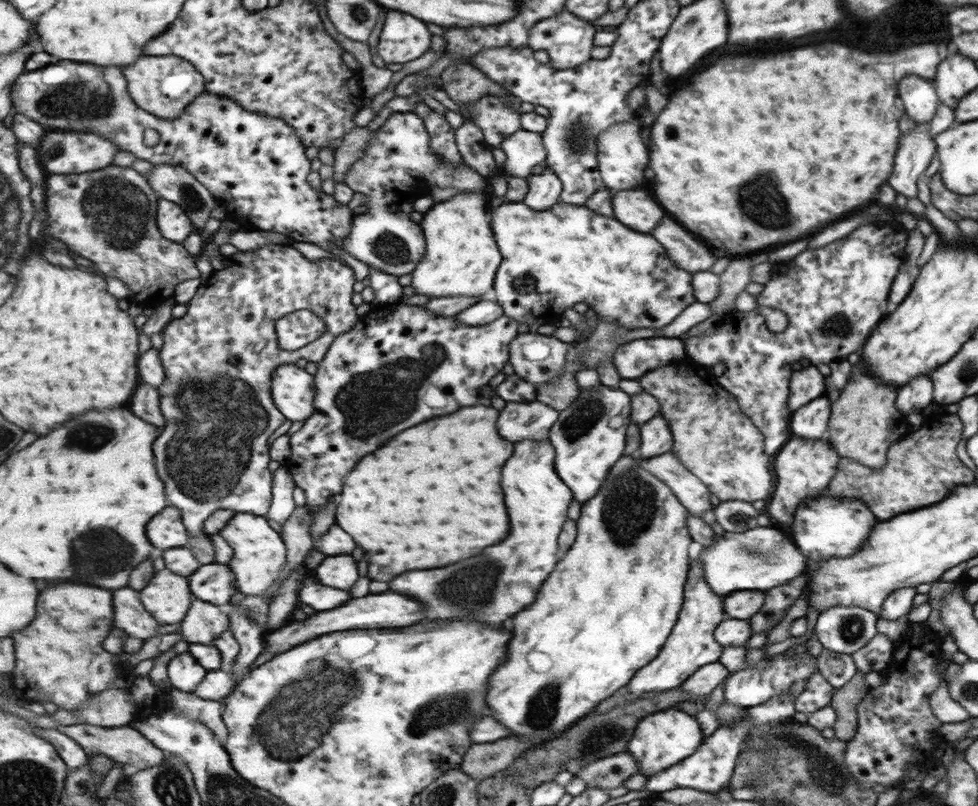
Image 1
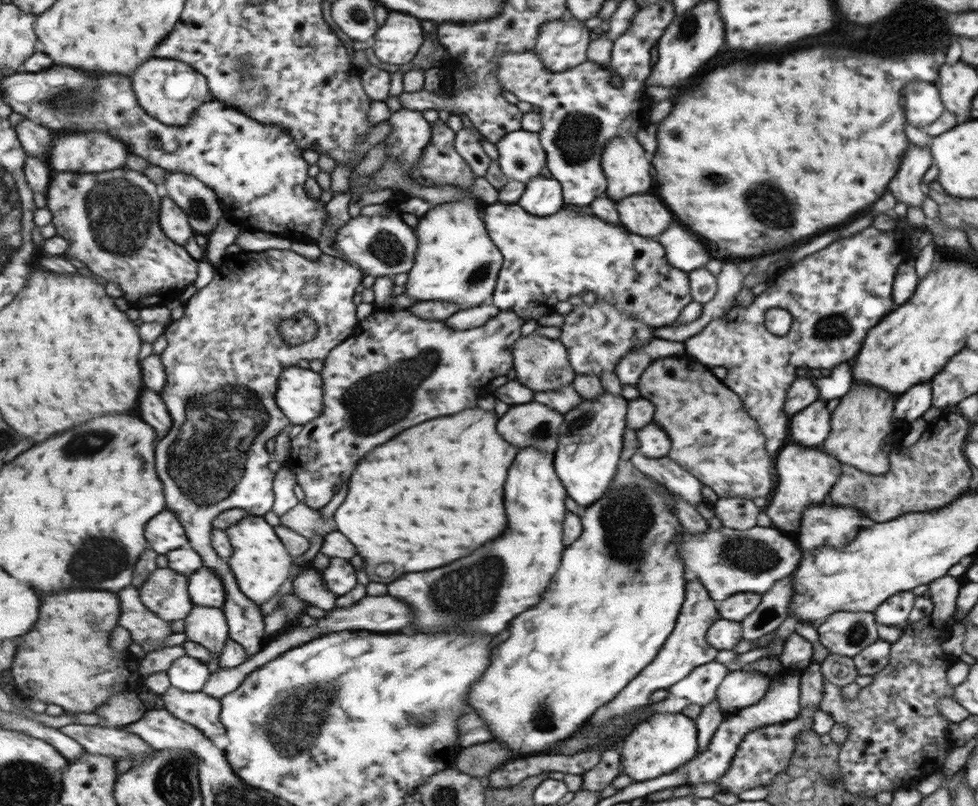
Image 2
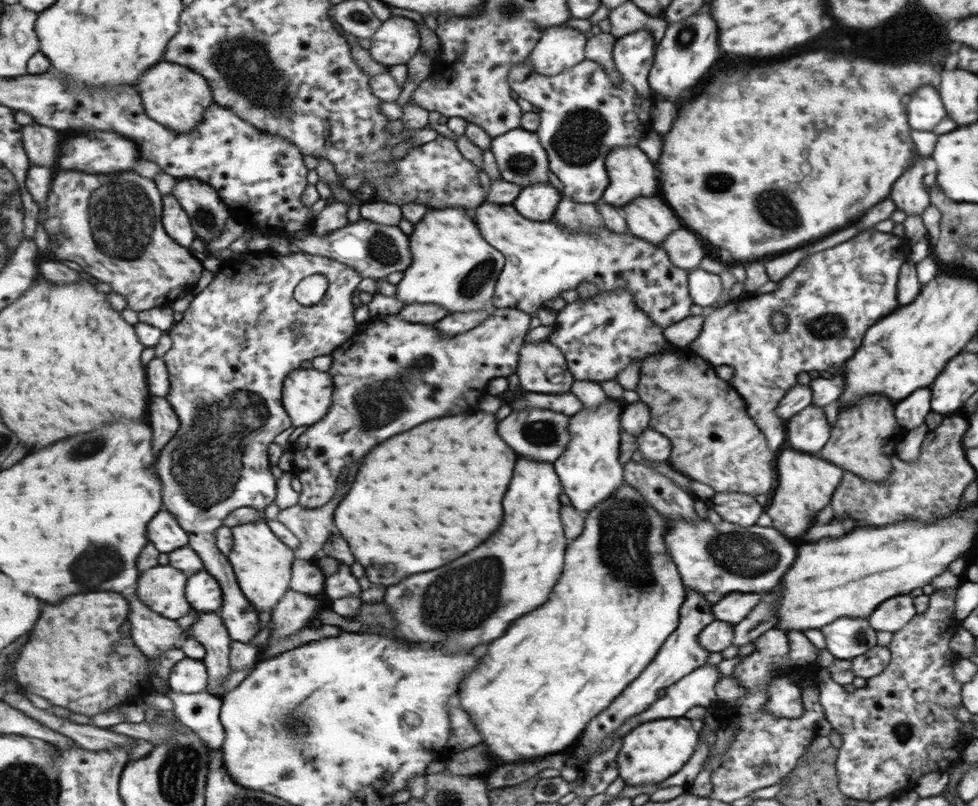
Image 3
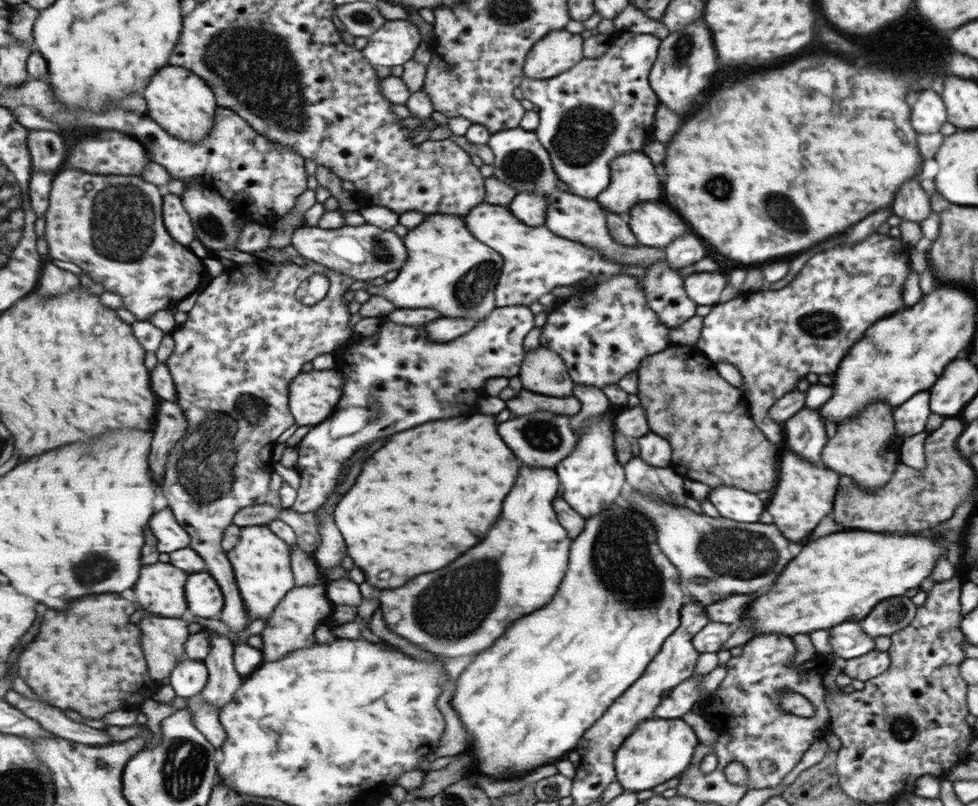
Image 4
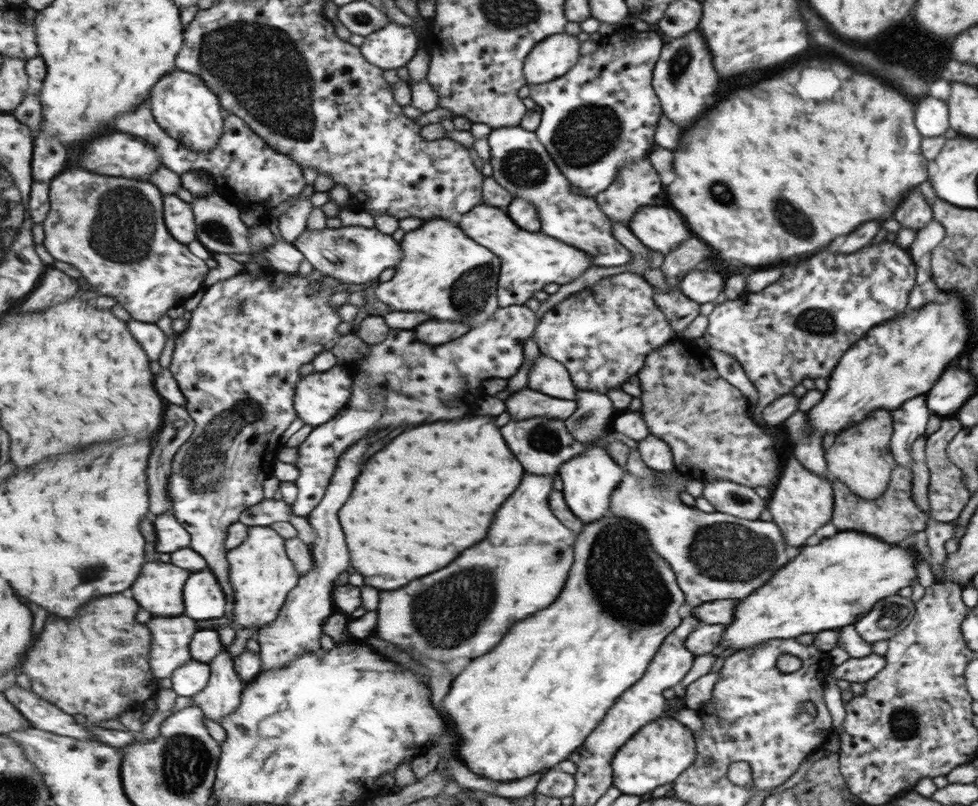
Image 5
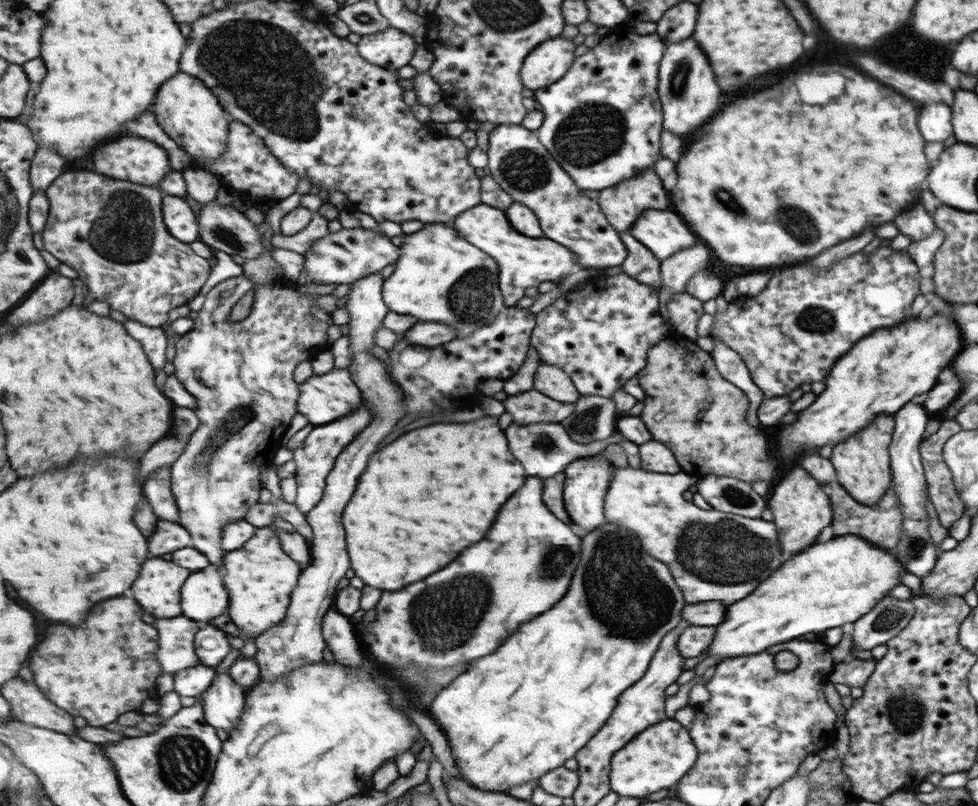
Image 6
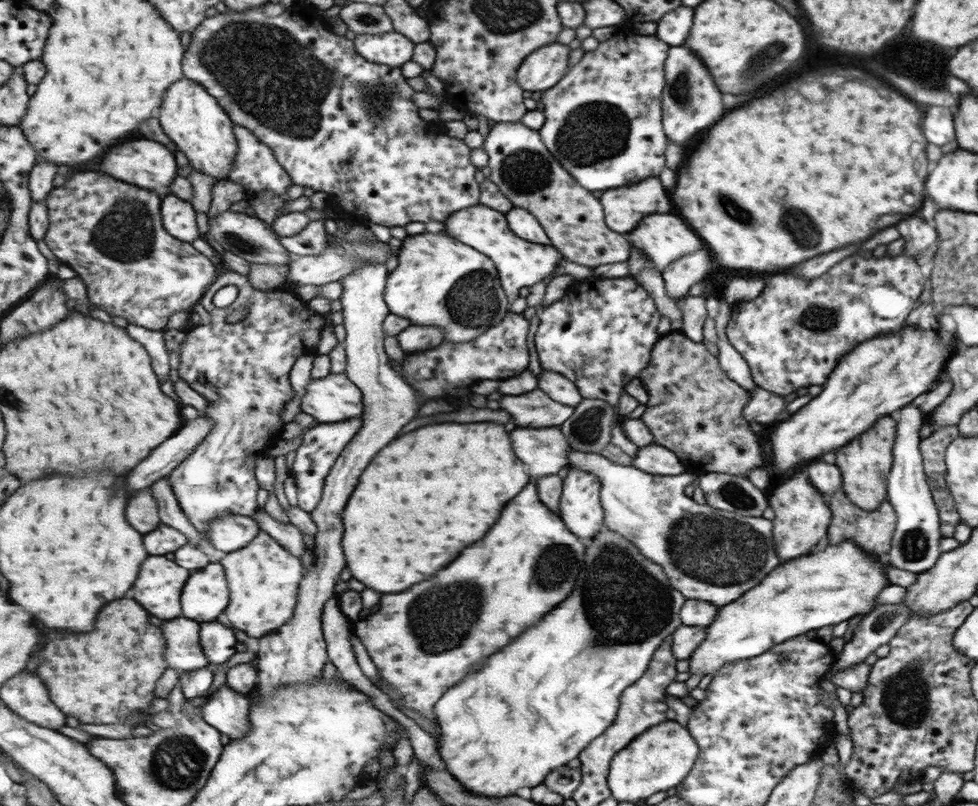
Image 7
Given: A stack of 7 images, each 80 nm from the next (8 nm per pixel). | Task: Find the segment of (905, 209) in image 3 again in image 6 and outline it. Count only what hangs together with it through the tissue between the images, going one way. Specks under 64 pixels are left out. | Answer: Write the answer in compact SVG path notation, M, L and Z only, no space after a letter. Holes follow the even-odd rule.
M917 201L909 210L901 212L893 222L899 233L909 236L911 242L927 238L935 230L931 216L924 210L921 201Z

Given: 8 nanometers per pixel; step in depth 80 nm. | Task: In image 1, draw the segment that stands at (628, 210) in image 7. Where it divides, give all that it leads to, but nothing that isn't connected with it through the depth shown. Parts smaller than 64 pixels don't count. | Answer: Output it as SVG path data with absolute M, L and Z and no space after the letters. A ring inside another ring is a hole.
M635 119L615 123L599 134L597 138L598 172L609 192L625 191L625 188L637 188L643 184L643 170L647 164L647 150L639 138L639 126Z

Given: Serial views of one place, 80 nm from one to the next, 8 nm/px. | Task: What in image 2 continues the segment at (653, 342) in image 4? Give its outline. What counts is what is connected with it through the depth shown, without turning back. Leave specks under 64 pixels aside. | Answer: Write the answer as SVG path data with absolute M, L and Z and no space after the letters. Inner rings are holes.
M595 301L591 306L584 305L583 303L582 305L573 307L572 311L565 315L561 328L562 335L559 340L567 346L572 367L576 370L577 374L597 378L603 371L613 371L615 363L617 363L623 355L626 355L627 352L631 352L633 348L639 348L639 346L649 344L651 339L654 338L651 326L643 324L641 320L631 318L626 312L621 312L618 308L606 302Z

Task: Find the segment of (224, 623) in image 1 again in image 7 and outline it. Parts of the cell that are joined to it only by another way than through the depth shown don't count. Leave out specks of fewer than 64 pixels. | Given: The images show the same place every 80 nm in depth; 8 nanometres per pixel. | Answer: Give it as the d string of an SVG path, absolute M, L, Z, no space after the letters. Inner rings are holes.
M223 684L202 706L204 720L231 740L243 738L251 730L252 700Z

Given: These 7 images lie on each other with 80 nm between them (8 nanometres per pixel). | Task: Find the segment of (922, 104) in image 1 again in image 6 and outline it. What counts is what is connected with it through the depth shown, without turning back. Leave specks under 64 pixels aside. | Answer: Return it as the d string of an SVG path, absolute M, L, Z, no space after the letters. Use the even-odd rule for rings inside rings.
M930 103L919 107L919 132L927 142L942 142L951 134L949 108L945 103Z

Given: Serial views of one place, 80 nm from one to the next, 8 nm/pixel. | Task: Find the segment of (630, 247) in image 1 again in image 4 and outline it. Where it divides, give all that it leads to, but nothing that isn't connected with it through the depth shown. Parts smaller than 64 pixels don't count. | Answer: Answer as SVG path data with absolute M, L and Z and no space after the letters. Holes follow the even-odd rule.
M481 202L465 216L464 220L471 224L471 232L475 232L479 240L491 244L491 248L495 248L495 251L504 256L506 263L496 287L496 304L501 308L531 306L543 294L549 294L559 286L573 286L579 280L583 282L583 278L587 276L593 276L595 285L616 275L627 276L621 268L629 264L604 259L598 250L557 236L545 225L537 228L529 226L515 218L509 207ZM659 258L650 267L645 269L643 278L636 278L642 291L646 297L646 304L658 315L658 319L662 321L669 329L678 327L687 319L695 316L697 305L686 295L683 285L683 279L678 274L678 270L671 270L665 258Z

